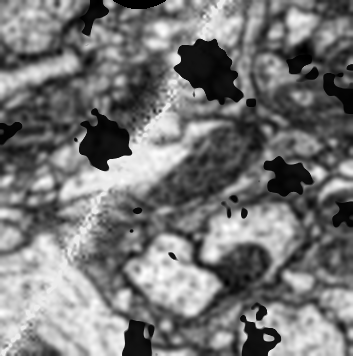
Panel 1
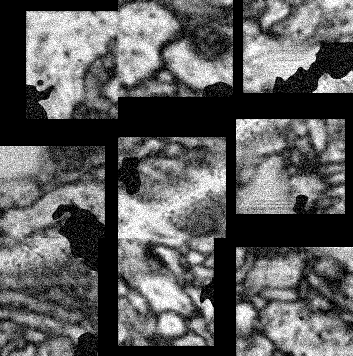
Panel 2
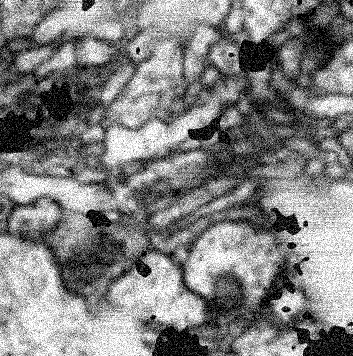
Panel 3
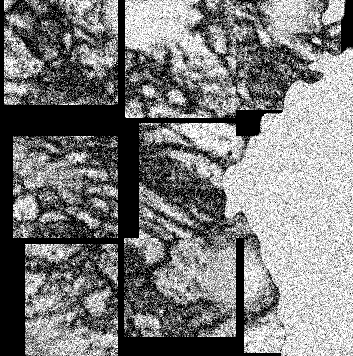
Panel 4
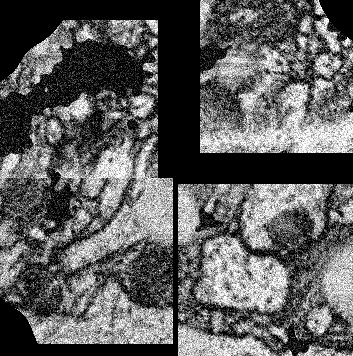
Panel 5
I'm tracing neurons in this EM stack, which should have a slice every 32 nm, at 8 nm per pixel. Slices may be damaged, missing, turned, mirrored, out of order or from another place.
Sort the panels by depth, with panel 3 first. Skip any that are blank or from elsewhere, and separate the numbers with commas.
3, 4, 2, 5, 1

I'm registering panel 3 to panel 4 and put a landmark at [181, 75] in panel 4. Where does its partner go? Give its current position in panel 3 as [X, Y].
[173, 81]

